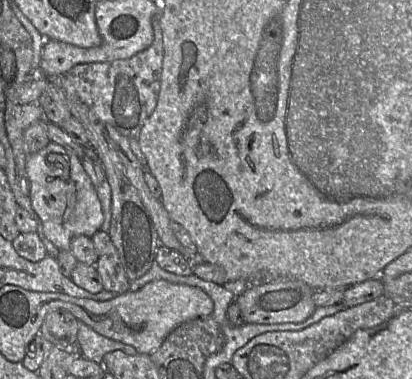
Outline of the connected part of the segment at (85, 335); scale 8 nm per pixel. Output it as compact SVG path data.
M79 321L76 344L83 357L98 363L102 363L106 353L116 350L123 351L127 355L138 354L133 346L102 336L82 321Z

